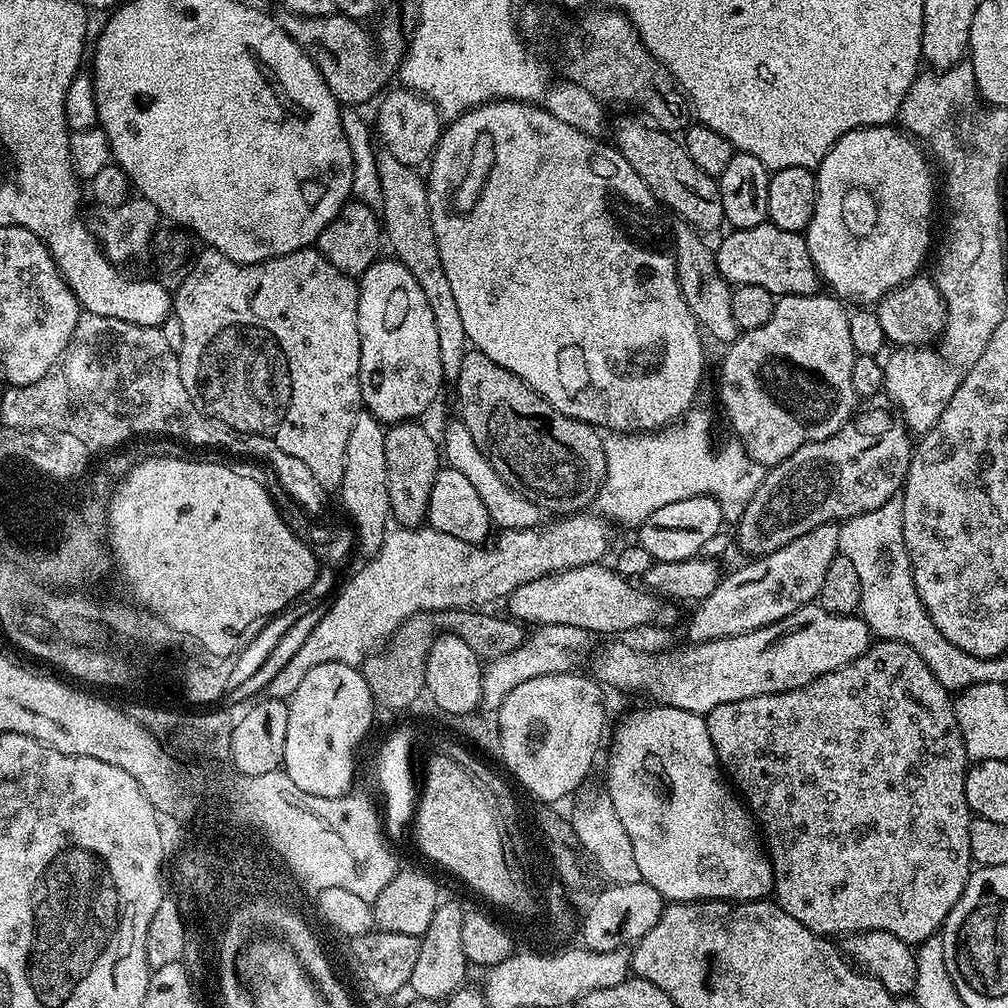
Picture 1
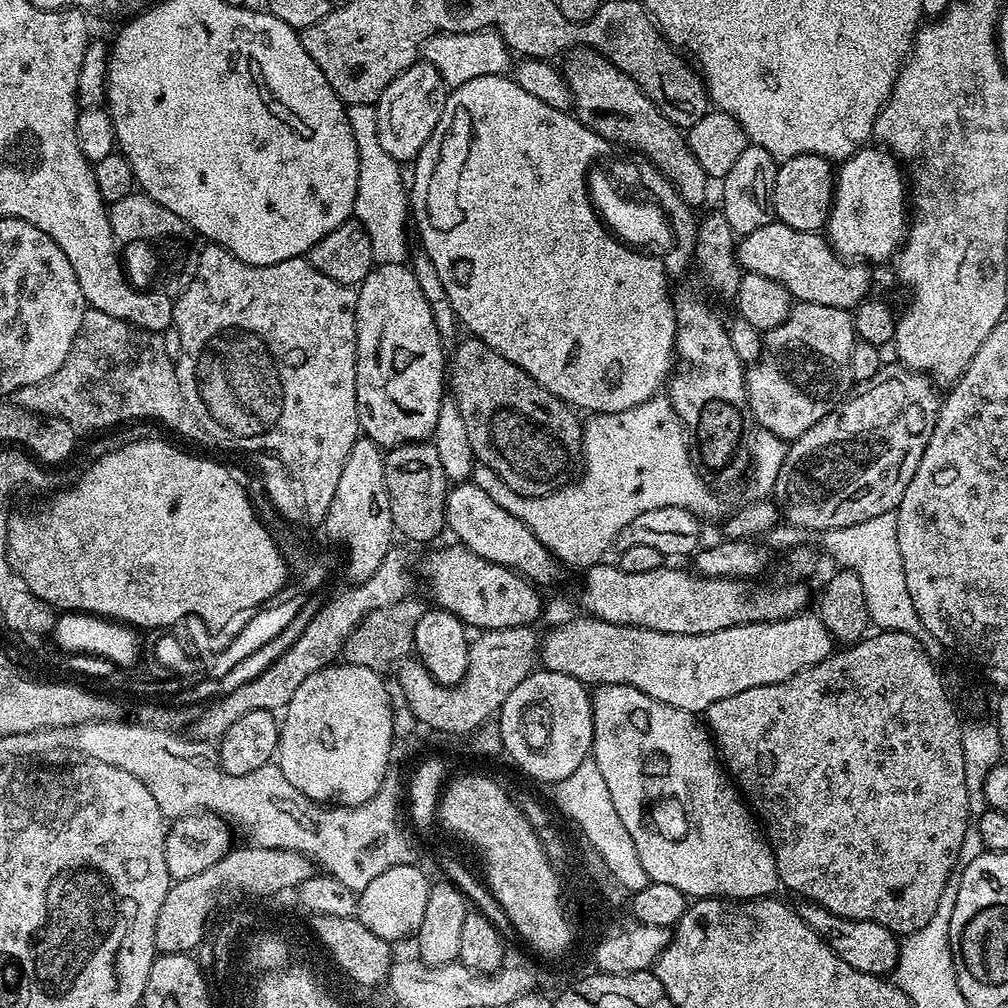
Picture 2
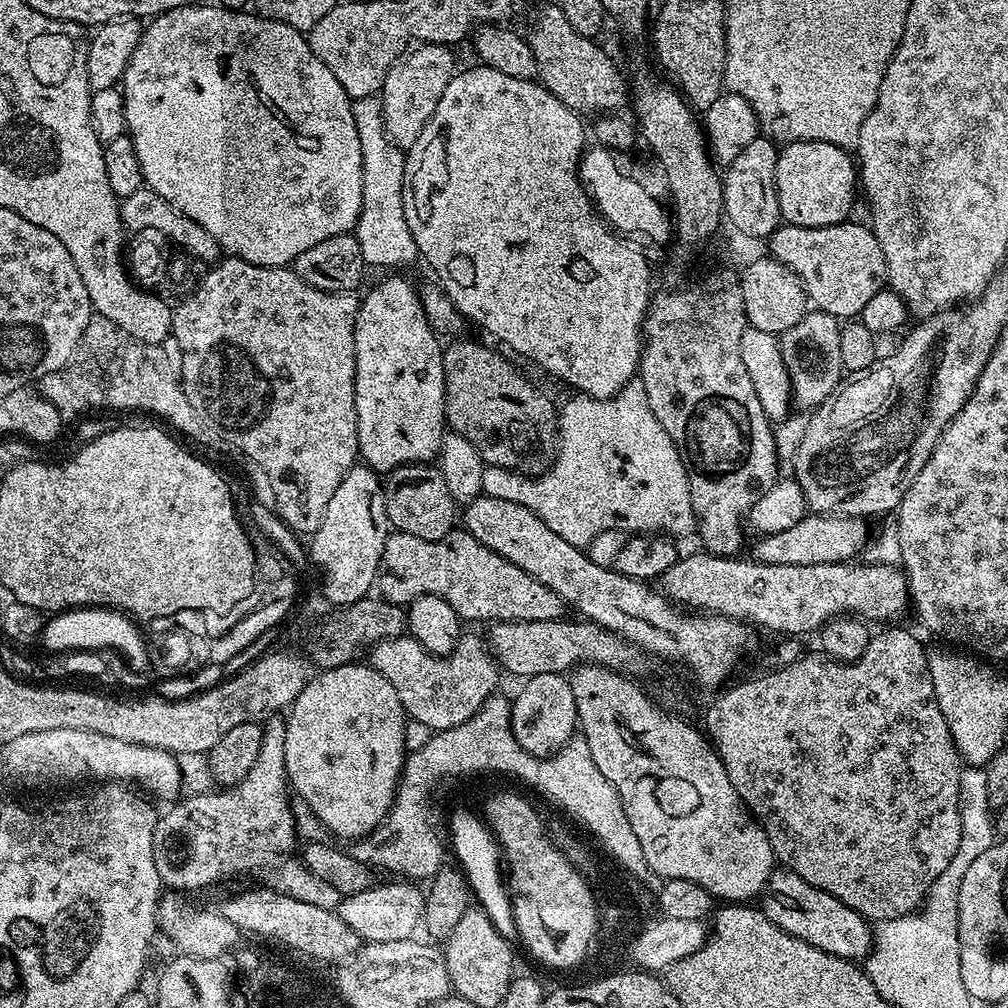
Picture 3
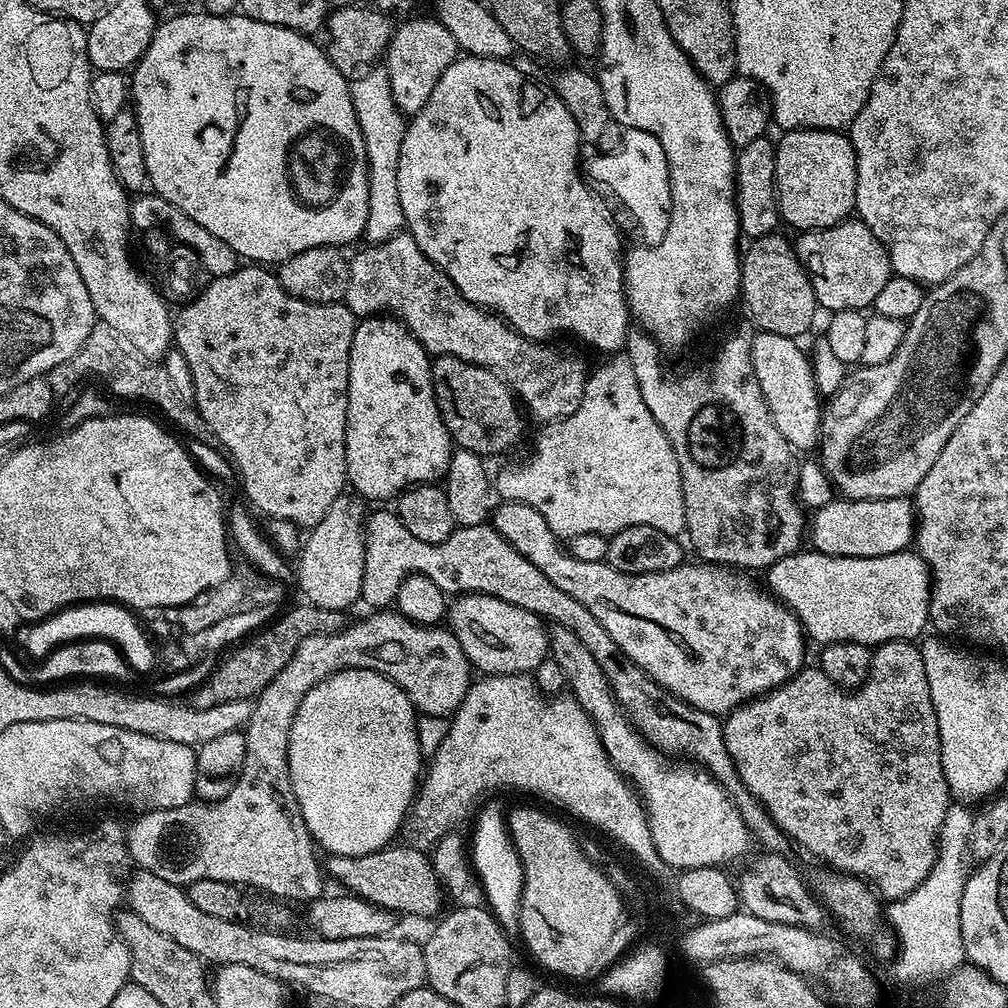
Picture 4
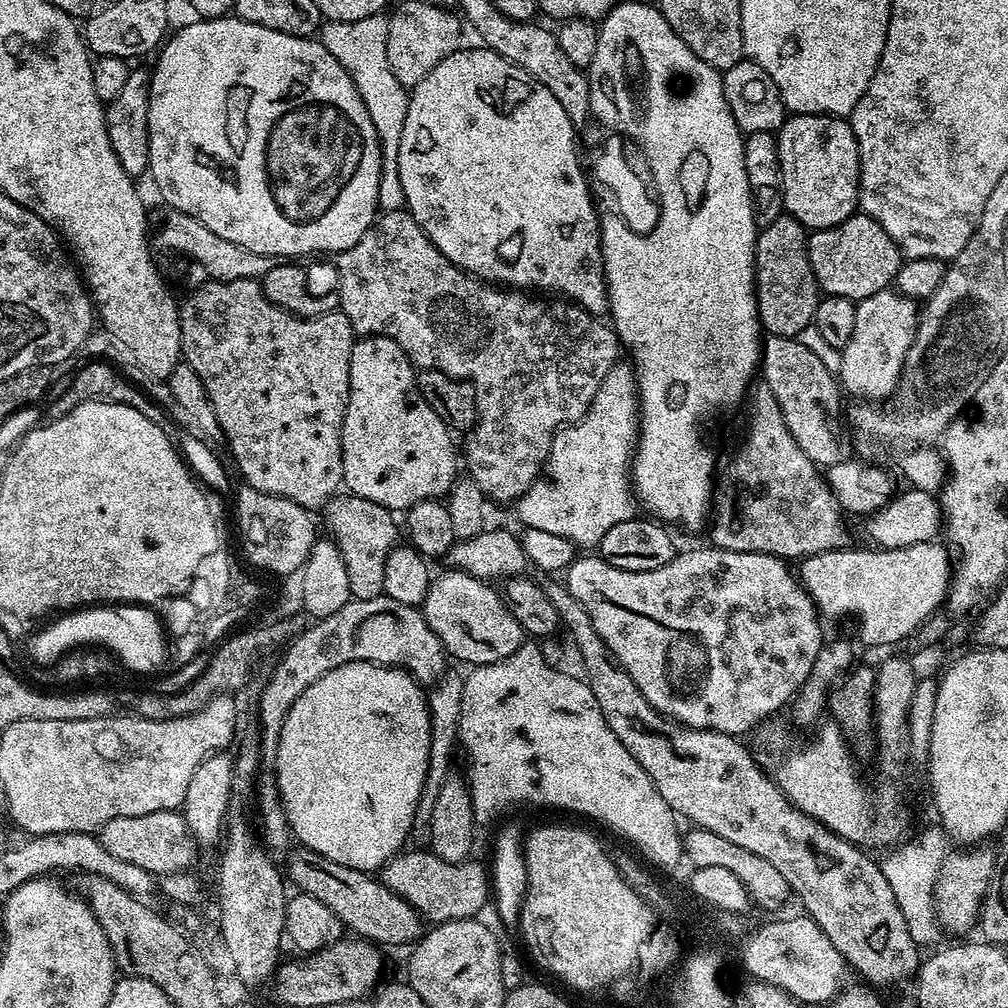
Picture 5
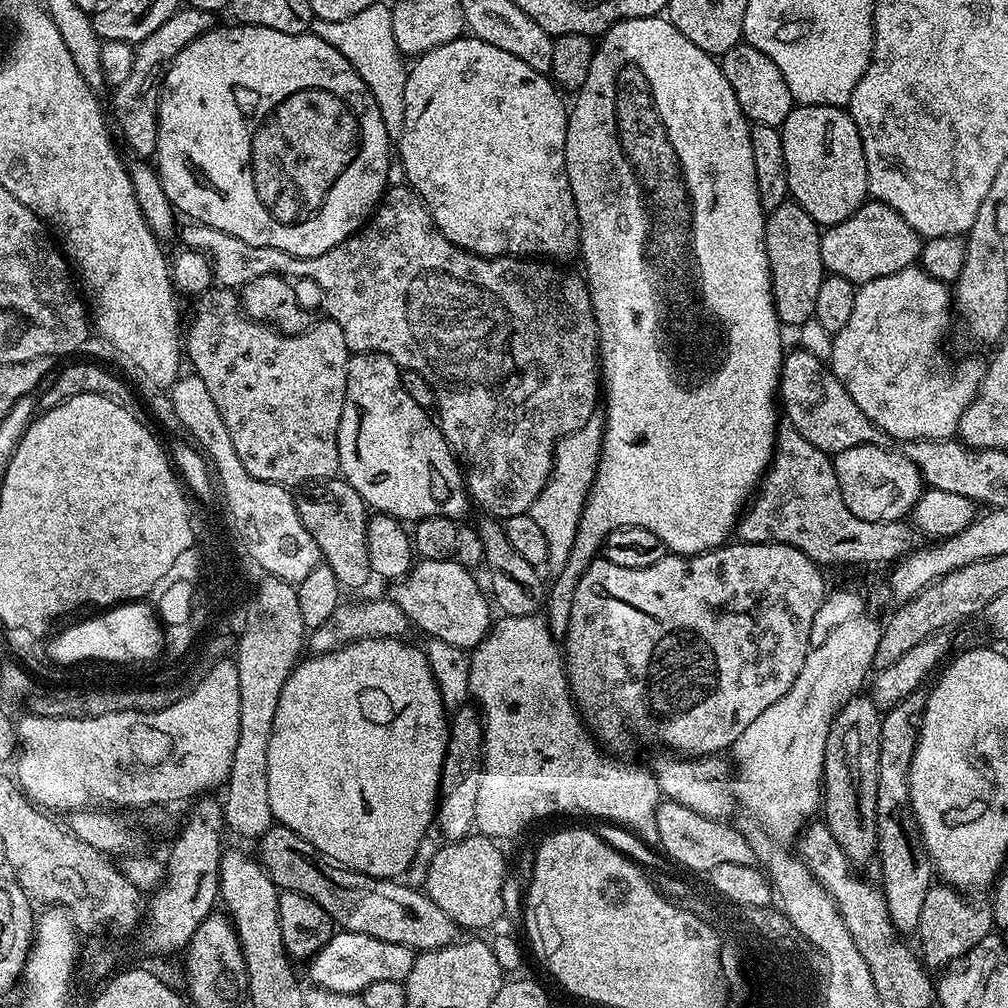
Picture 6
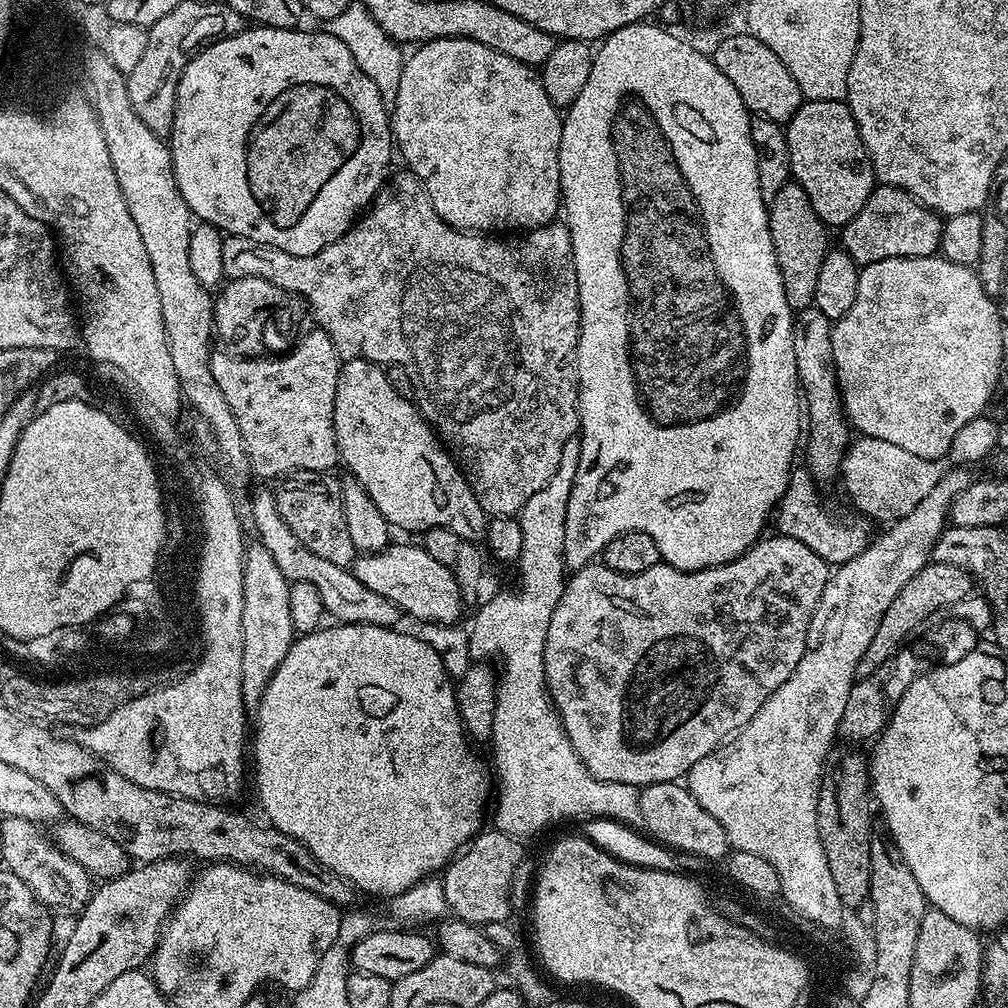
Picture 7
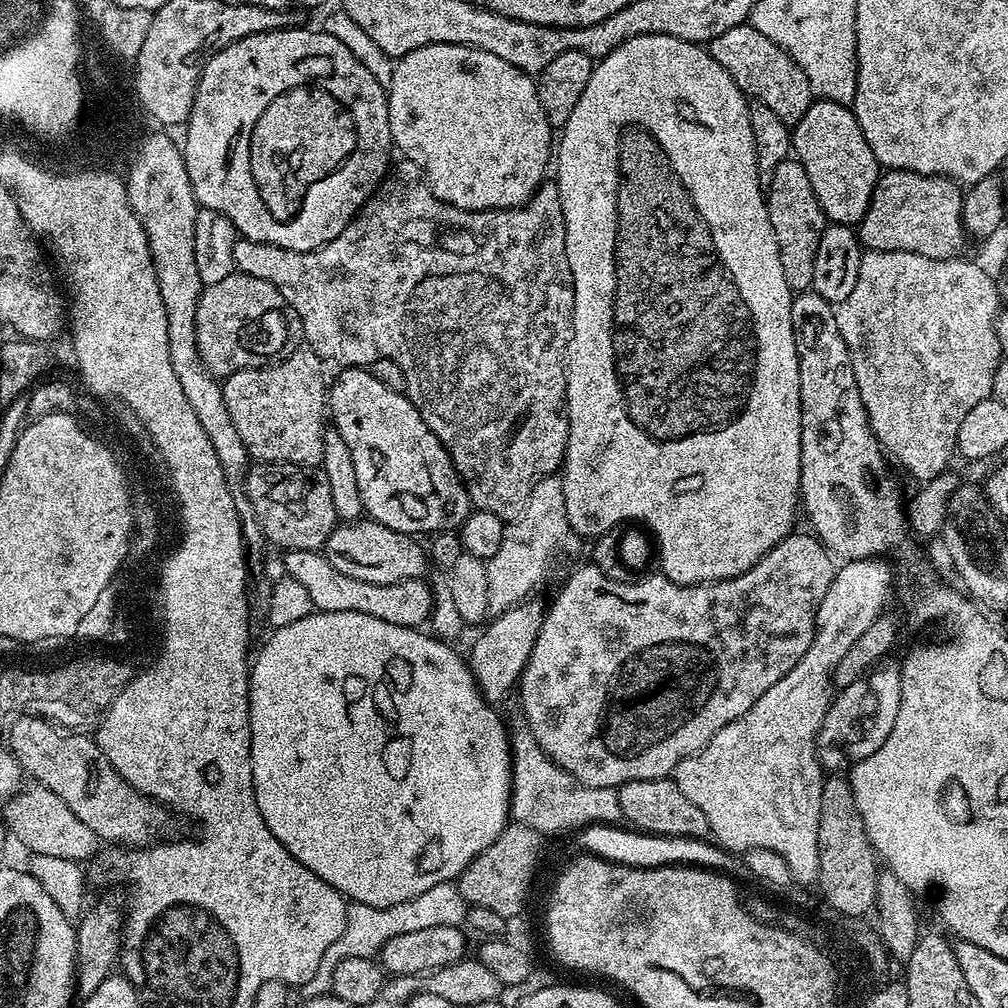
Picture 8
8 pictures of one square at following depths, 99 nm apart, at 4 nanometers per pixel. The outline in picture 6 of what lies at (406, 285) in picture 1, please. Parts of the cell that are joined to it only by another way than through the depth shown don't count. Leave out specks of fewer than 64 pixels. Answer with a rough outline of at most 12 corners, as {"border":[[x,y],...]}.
{"border":[[381,352],[349,355],[339,475],[401,522],[470,505]]}

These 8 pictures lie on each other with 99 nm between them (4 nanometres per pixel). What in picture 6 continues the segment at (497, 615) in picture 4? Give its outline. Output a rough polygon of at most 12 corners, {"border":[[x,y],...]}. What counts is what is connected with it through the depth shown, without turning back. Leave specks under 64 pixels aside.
{"border":[[454,558],[420,560],[390,599],[425,637],[471,650],[493,605]]}

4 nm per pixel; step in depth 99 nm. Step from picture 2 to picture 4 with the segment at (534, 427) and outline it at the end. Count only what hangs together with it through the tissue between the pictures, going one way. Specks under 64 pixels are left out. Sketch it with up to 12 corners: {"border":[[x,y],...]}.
{"border":[[462,358],[432,360],[446,430],[489,458],[524,428],[512,389]]}

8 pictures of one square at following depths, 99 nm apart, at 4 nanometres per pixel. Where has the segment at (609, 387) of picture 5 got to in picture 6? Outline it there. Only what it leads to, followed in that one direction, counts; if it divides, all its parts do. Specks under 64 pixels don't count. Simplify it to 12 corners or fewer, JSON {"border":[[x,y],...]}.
{"border":[[604,421],[556,443],[531,516],[563,566],[596,477]]}

